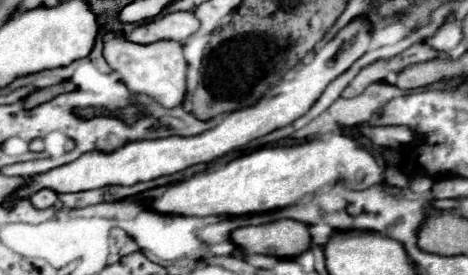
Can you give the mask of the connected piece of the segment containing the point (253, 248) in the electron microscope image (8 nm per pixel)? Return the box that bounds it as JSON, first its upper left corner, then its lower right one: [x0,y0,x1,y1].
[232,220,310,258]

